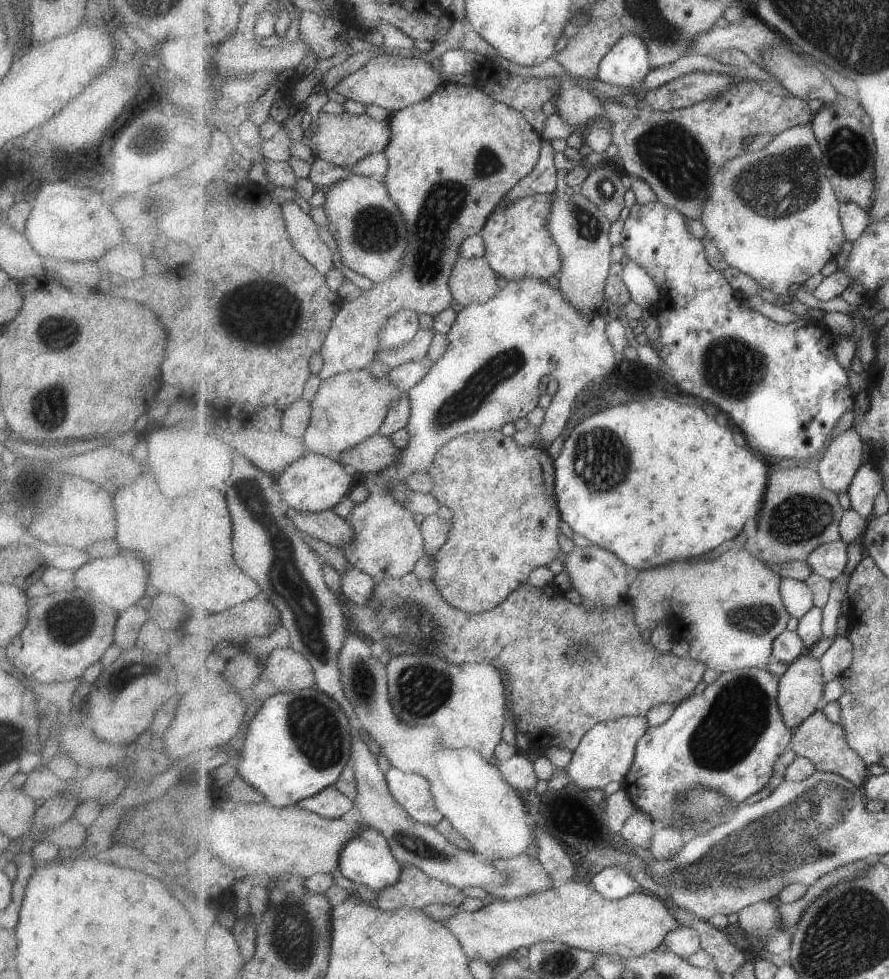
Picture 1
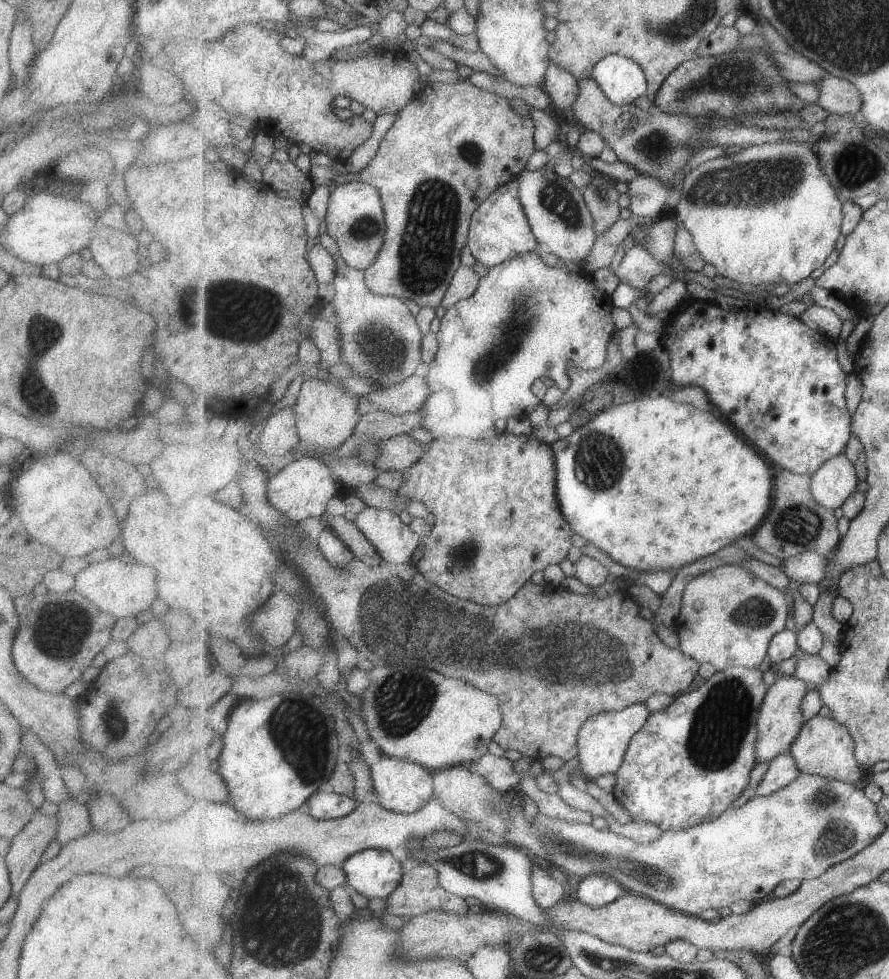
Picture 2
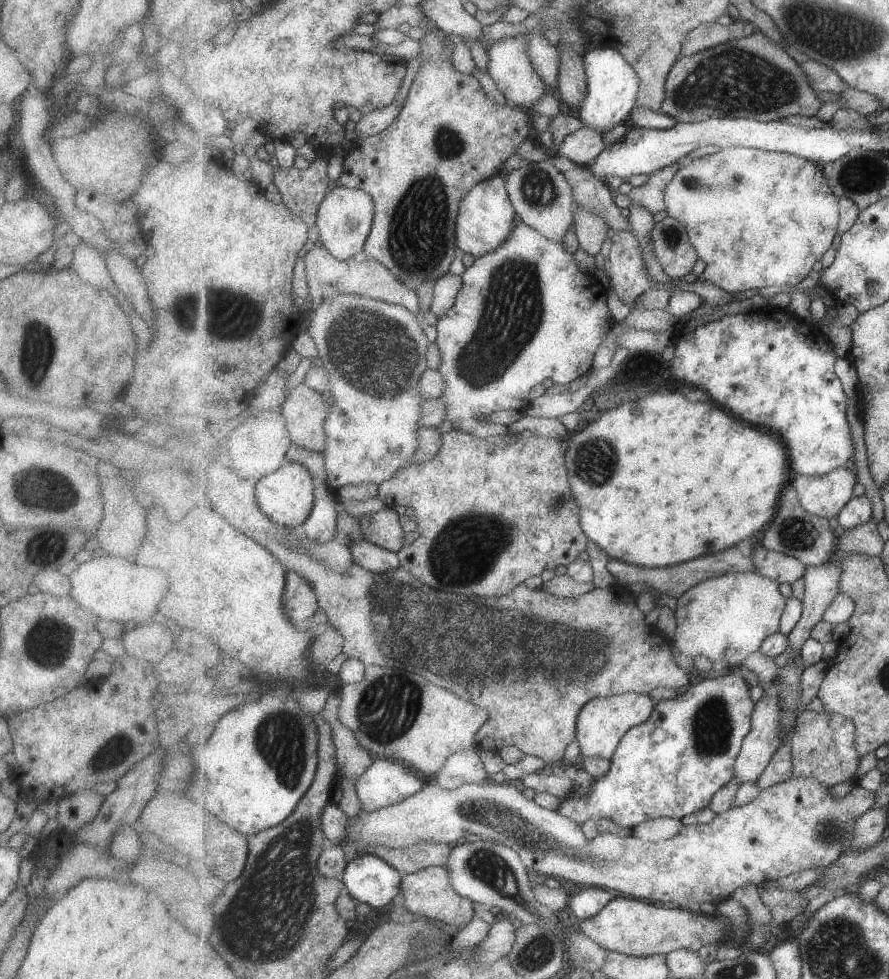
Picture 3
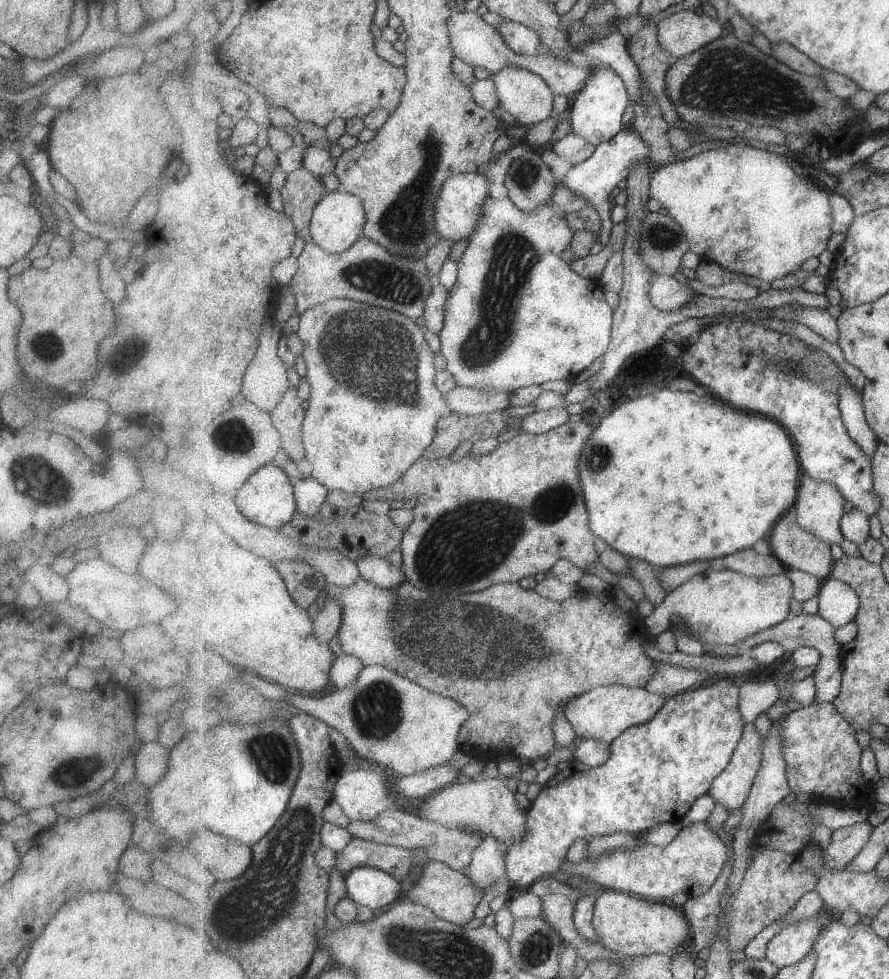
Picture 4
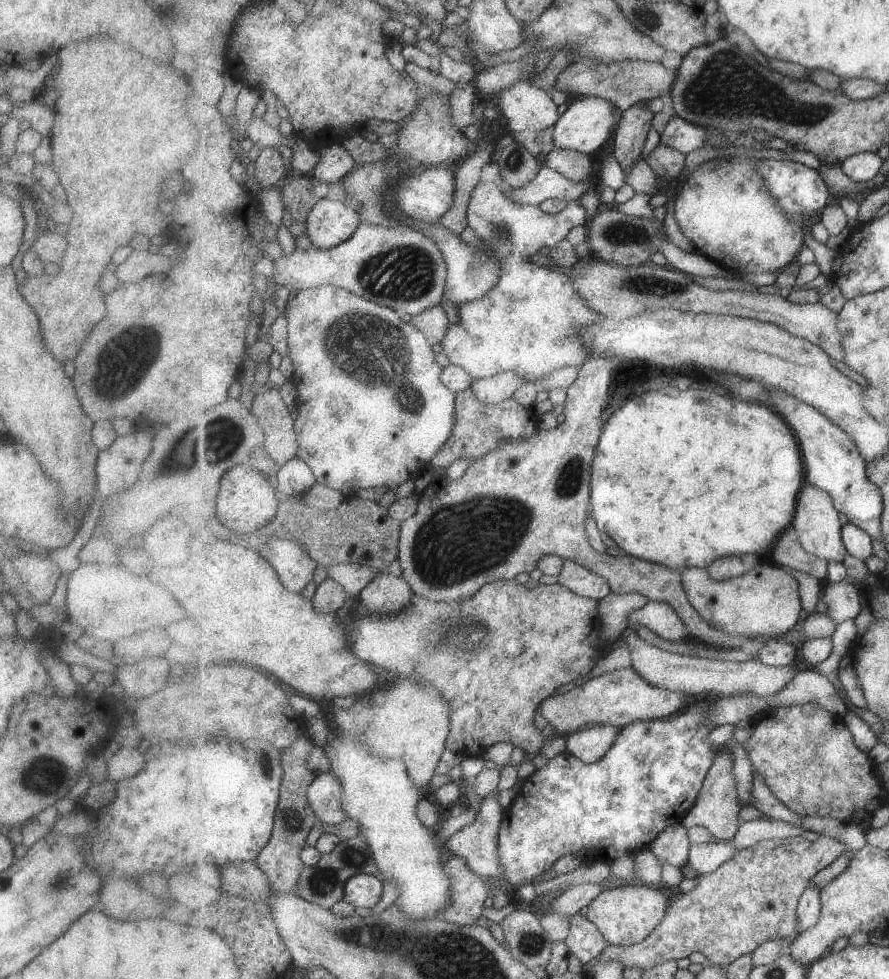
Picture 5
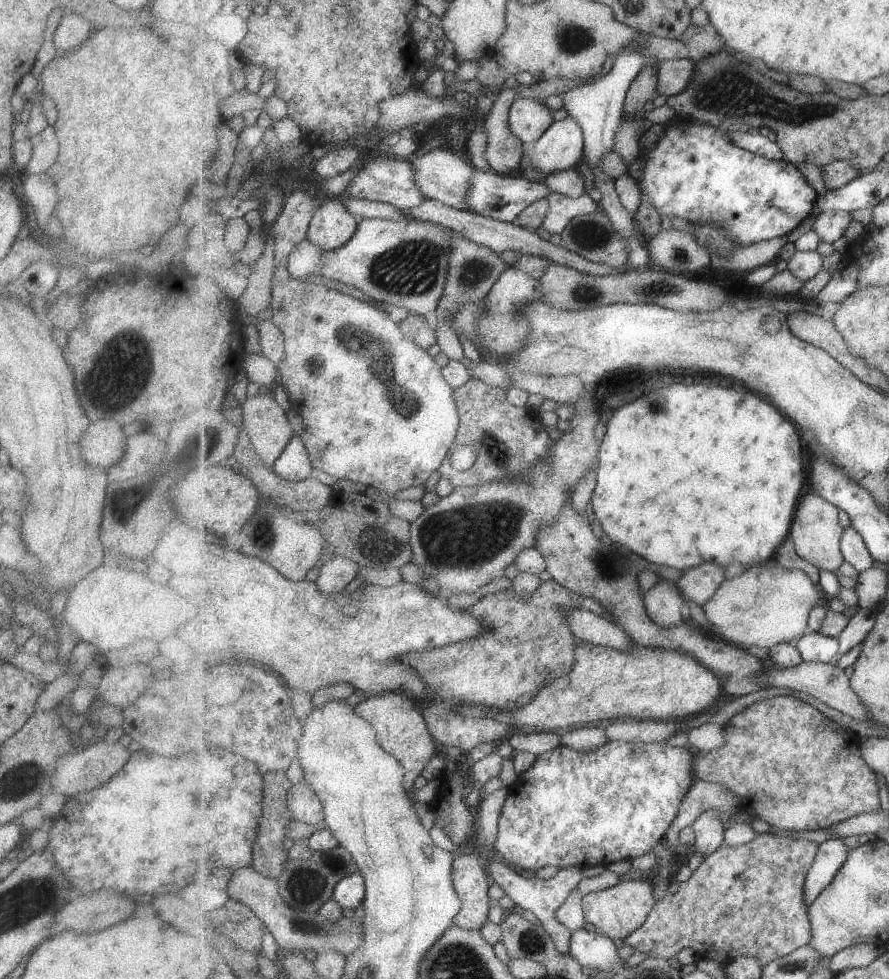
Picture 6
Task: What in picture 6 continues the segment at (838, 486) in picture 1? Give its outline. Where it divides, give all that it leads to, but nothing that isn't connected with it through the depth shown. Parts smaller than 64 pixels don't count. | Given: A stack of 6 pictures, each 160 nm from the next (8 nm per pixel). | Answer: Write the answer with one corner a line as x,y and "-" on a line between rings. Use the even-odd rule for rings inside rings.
818,493
807,494
801,499
790,532
799,556
813,563
817,568
827,569
834,573
845,562
844,553
842,552
844,528
839,522
839,509
837,505
831,504

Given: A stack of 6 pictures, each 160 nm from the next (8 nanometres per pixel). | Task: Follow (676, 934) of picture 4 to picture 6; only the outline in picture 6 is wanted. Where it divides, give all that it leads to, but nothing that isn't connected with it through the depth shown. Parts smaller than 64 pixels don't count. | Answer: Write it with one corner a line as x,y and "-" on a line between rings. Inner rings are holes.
641,880
620,881
611,888
587,893
582,898
584,913
589,924
593,924
599,932
612,939
626,939
632,932
647,922
650,912
655,906
655,885
653,881

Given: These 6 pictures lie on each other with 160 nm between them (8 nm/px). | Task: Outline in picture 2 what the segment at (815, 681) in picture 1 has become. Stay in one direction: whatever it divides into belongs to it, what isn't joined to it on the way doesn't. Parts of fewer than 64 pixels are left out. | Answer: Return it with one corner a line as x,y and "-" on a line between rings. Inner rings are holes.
795,675
779,677
771,686
765,697
759,722
759,738
756,746
757,763
772,761
776,756
787,753
799,736
806,722
804,717
803,698
809,692
810,683

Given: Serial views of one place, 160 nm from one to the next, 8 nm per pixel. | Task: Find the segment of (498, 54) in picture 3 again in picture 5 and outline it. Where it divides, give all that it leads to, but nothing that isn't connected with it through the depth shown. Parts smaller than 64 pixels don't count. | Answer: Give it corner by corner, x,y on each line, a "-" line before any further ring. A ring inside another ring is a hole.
528,80
513,83
497,97
511,135
527,129
541,132
560,119
558,104
551,92
537,88

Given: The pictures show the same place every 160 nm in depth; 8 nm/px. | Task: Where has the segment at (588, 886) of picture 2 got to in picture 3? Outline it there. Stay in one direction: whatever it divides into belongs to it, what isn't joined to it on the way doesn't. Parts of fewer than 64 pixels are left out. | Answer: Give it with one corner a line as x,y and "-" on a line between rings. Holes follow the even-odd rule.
583,887
581,891
570,900
570,907
576,922
591,920
603,908
616,898
619,893
599,887

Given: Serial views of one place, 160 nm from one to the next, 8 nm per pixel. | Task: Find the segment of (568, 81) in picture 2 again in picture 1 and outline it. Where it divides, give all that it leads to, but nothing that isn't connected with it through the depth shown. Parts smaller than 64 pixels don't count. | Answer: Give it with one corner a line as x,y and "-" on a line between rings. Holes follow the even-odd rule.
566,83
556,97
558,113
572,125
585,127
606,114
604,104
589,90

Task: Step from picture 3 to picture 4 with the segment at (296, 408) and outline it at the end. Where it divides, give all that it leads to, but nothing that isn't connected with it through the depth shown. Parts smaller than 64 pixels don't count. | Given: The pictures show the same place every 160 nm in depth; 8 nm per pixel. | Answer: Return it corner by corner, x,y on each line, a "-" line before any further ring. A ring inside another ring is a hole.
289,387
283,400
271,412
272,421
283,437
282,448
295,463
306,458
302,431
306,410
297,387

